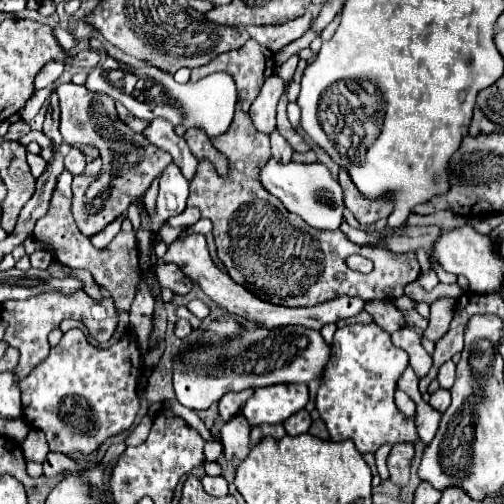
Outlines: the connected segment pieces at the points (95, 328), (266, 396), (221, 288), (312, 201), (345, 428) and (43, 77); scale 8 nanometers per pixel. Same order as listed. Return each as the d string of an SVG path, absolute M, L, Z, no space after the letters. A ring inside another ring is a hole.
M49 291L49 293L41 293L41 295L35 295L35 297L29 297L25 301L7 301L1 307L1 319L9 323L9 327L5 331L5 341L11 347L17 347L21 351L21 361L15 367L15 375L17 377L25 377L35 365L39 365L48 356L51 347L47 337L63 319L79 319L79 321L83 321L87 325L89 333L99 343L107 343L109 337L111 337L111 333L117 327L117 311L115 311L113 299L111 297L105 297L105 299L97 301L97 299L91 299L85 291L71 293L69 297L65 297L61 293ZM95 305L103 305L107 309L107 317L105 319L101 319L101 321L93 319L91 309Z
M269 385L255 389L255 395L245 403L243 415L251 425L283 423L291 413L303 409L309 401L309 389L301 385Z
M189 235L183 241L179 241L179 239L173 241L169 245L163 261L175 263L191 281L199 283L201 289L205 291L205 295L211 301L215 301L219 307L227 309L231 315L243 317L243 319L247 319L247 321L251 321L259 327L265 327L265 329L285 327L285 325L303 325L303 327L309 327L309 329L321 329L325 323L337 323L337 321L353 317L353 315L357 315L365 309L365 301L361 301L357 297L335 297L333 301L325 301L325 303L315 305L315 307L281 307L281 305L261 301L253 293L249 293L241 285L237 285L225 271L215 267L215 263L209 257L207 243L205 243L203 235Z
M271 159L261 169L261 183L271 195L281 199L283 205L291 213L297 213L311 227L323 229L323 231L339 229L339 225L343 221L343 191L339 187L337 179L331 177L331 173L325 165L321 165L321 163L301 165L295 161L289 165L283 165L283 163L277 163L275 159Z
M345 325L337 329L331 343L331 359L325 369L323 383L317 391L317 411L327 423L331 441L351 439L357 445L359 453L375 453L385 443L413 445L417 441L415 419L405 417L393 399L397 381L407 365L407 353L395 347L391 343L391 335L379 325ZM359 405L363 407L363 411L359 411ZM367 413L373 413L373 417L365 417Z
M57 61L47 63L47 65L39 71L39 75L35 77L35 89L43 89L43 87L55 83L55 81L61 77L61 73L63 73L63 63L57 63Z

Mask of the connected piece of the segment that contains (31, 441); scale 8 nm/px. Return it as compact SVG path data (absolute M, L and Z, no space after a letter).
M31 429L27 439L23 441L23 453L25 453L25 459L29 461L35 461L35 463L43 463L47 453L49 453L49 445L45 441L45 435L39 433L37 429Z

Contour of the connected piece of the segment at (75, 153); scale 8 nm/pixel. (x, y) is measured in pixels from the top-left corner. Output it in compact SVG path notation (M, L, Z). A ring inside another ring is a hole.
M73 147L73 149L69 151L69 155L65 157L65 169L67 169L71 175L83 173L83 169L85 169L85 153L83 153L79 147Z

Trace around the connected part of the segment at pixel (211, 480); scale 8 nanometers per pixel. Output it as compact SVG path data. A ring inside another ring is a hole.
M205 475L203 479L203 487L209 495L215 495L215 497L221 497L221 495L227 495L227 481L223 477L209 477Z

